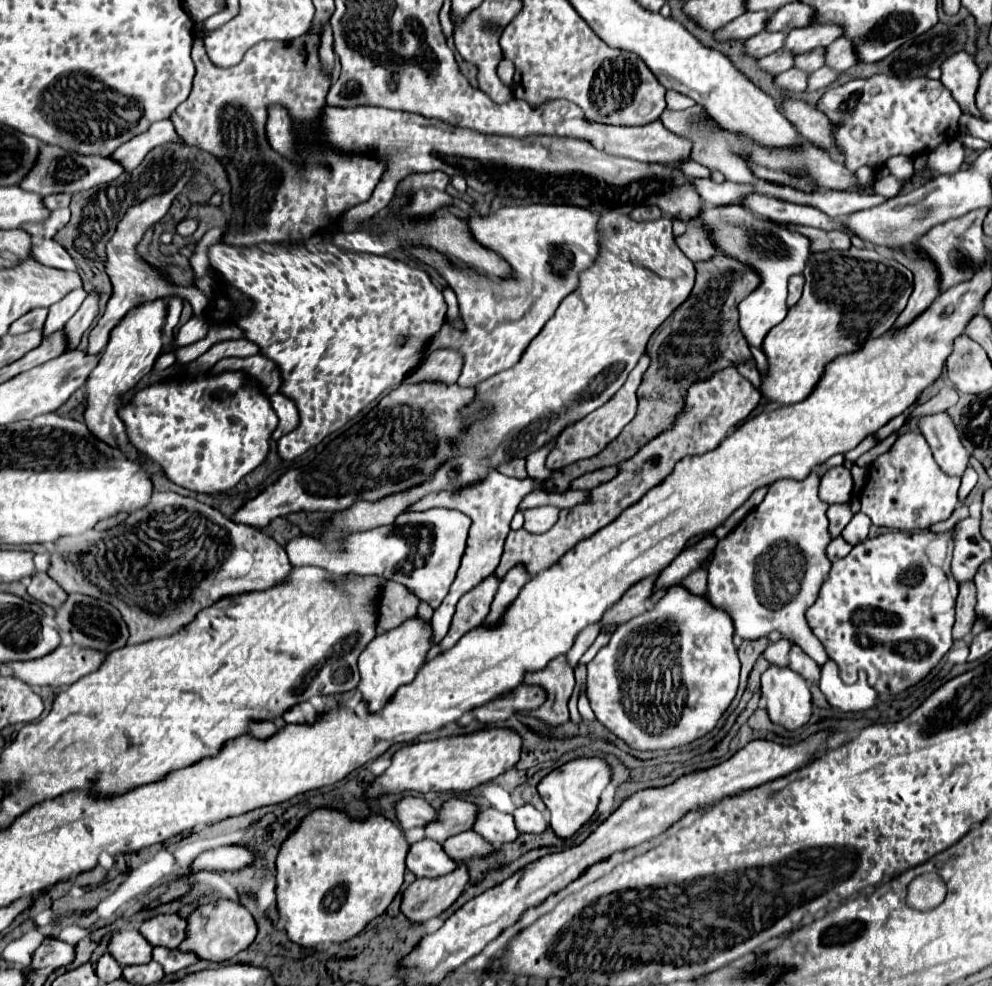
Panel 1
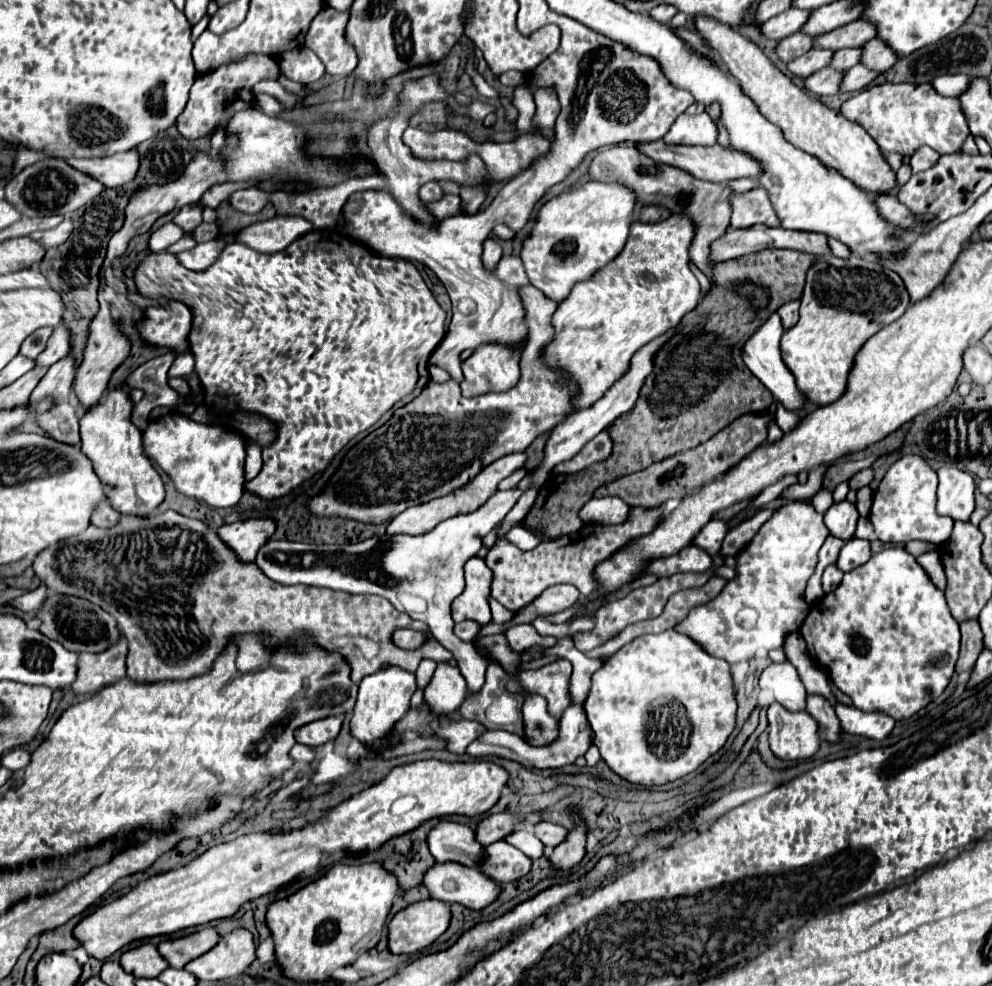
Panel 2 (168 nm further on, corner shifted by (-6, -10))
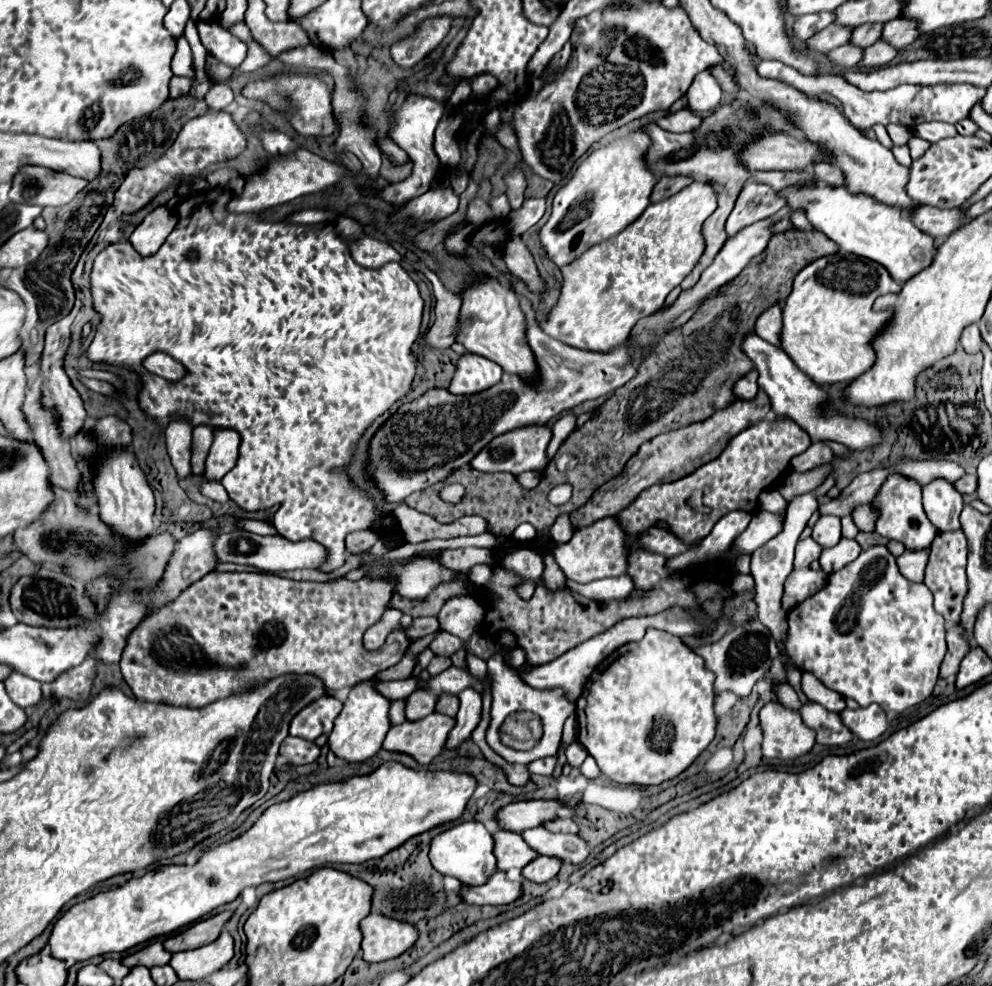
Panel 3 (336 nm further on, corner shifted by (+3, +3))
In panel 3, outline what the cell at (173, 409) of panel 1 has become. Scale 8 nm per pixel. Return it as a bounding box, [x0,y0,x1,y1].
[200,479,228,503]

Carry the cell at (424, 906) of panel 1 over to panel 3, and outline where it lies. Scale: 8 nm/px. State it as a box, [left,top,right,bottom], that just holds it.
[360,911,418,963]

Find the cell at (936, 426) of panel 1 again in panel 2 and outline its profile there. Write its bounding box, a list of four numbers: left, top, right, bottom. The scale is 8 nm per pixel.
[937,466,975,522]

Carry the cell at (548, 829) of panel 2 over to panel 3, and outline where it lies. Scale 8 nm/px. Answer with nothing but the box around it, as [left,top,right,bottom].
[544,819,578,833]

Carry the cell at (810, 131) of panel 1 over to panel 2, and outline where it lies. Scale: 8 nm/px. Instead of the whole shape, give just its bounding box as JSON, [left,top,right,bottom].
[693,14,897,194]

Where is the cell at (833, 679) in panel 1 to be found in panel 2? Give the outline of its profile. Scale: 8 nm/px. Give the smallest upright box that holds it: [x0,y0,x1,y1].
[835,704,895,740]

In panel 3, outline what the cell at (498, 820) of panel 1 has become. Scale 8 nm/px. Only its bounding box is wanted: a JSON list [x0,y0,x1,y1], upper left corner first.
[522,827,590,865]

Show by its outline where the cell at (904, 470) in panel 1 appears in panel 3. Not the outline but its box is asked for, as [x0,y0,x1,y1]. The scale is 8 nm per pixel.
[872,473,936,549]

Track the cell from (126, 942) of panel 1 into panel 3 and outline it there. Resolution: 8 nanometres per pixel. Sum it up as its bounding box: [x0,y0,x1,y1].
[122,941,170,967]

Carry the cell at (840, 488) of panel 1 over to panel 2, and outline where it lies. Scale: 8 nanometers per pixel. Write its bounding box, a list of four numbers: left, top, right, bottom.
[825,500,857,540]

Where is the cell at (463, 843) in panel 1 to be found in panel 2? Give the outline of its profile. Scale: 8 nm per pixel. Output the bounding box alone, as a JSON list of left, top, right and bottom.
[481,842,531,884]

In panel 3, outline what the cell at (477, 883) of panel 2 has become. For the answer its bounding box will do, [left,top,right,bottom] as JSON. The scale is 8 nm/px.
[458,871,522,905]

